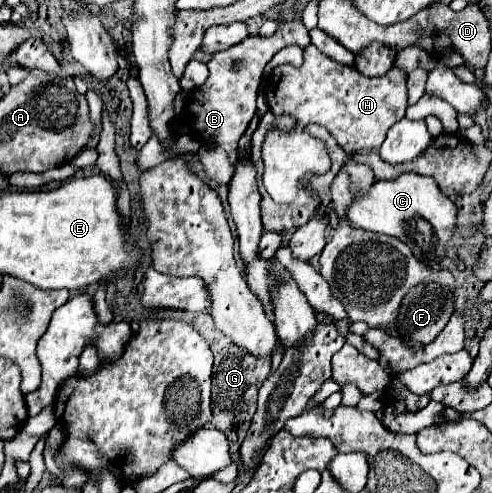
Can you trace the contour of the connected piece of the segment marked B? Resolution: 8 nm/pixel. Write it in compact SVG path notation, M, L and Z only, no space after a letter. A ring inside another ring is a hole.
M283 21L271 37L253 35L233 45L231 49L215 53L211 61L207 63L209 67L207 81L191 93L191 99L187 103L191 133L199 135L201 143L207 147L219 147L231 141L239 141L249 121L255 115L255 99L257 99L257 91L261 85L263 67L271 61L271 57L279 49L287 45L299 45L301 49L305 49L309 43L311 43L309 31L305 29L301 21ZM235 61L241 61L241 71L231 71L231 65Z

